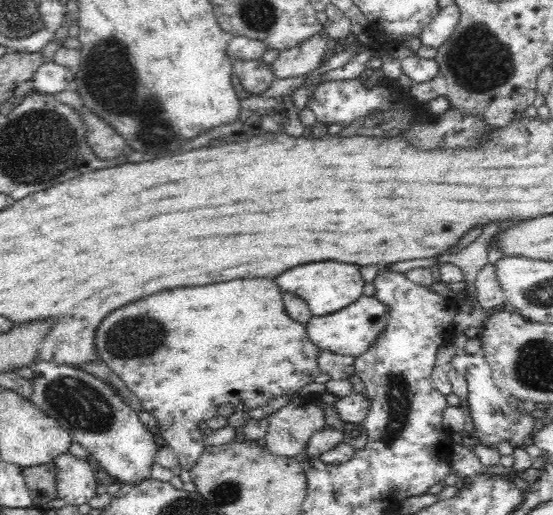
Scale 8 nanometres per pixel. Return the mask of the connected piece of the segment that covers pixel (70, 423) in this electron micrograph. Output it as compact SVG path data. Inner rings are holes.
M40 361L31 367L33 370L33 393L29 400L45 414L54 417L59 425L71 433L75 443L90 451L90 459L96 459L115 479L121 483L137 485L150 478L158 450L155 437L150 429L139 420L138 411L133 410L121 399L113 387L75 366L59 365L53 361Z

